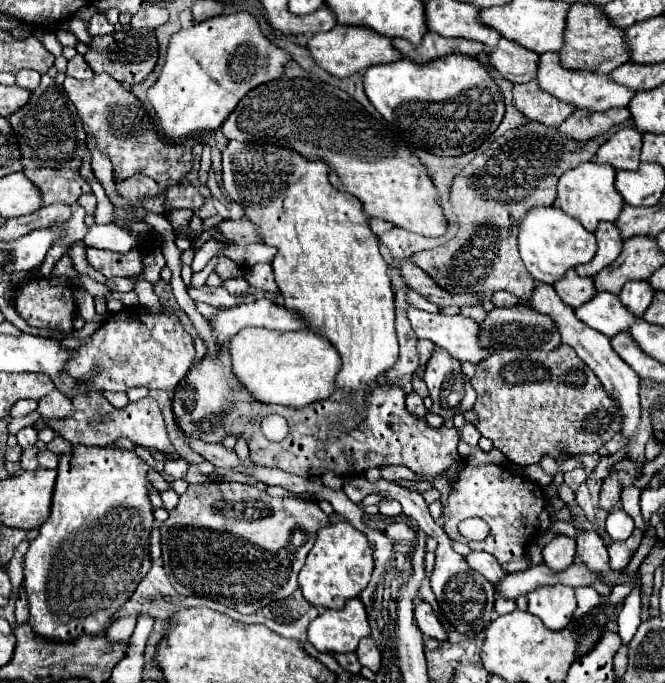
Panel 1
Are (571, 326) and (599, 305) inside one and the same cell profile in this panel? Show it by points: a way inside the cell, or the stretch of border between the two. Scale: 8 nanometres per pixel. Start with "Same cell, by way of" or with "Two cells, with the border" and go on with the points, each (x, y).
Two cells, with the border (574, 310), (577, 319), (580, 319), (591, 329), (610, 338)

